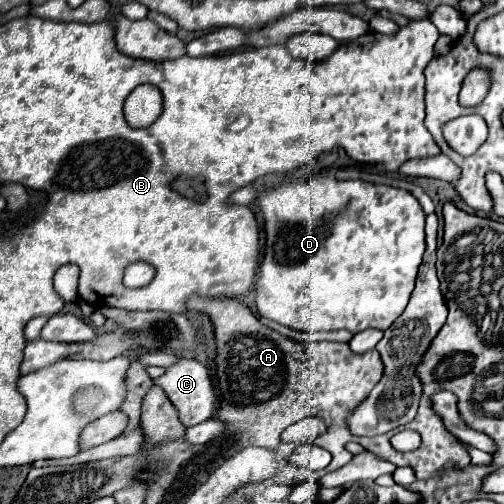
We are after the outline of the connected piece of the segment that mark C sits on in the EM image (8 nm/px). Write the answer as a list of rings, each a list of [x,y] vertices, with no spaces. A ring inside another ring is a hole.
[[[178,358],[176,364],[168,366],[166,372],[154,380],[170,398],[170,402],[176,406],[178,410],[178,418],[184,426],[196,426],[204,420],[210,420],[216,414],[218,408],[218,398],[214,394],[212,388],[212,380],[208,374],[208,368],[204,364],[200,364],[194,358]]]

